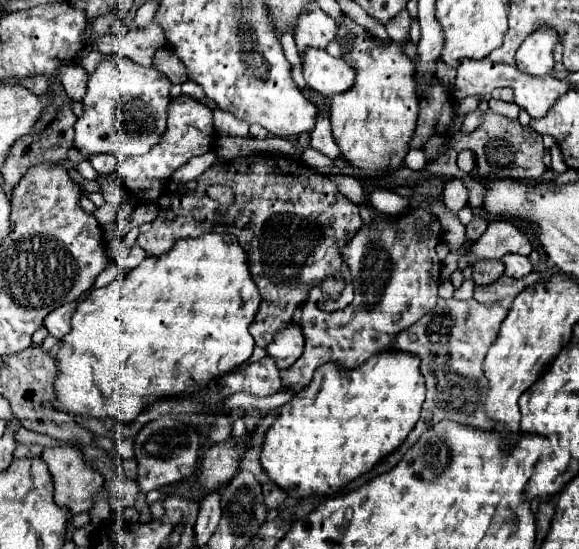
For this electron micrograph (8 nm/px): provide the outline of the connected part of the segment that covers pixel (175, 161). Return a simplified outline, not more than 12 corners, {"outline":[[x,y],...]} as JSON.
{"outline":[[180,95],[160,143],[118,165],[138,201],[216,143],[212,109]]}

